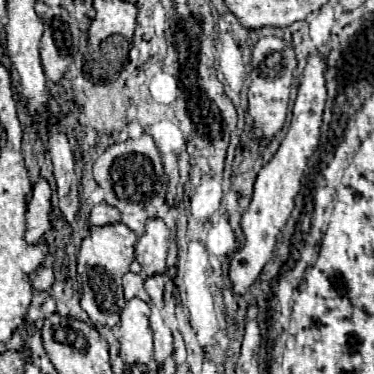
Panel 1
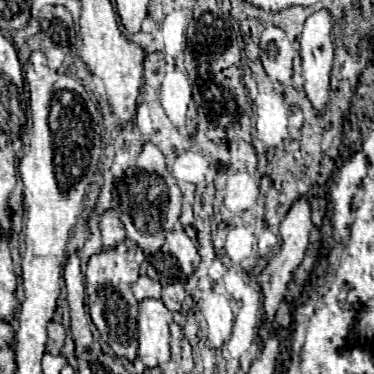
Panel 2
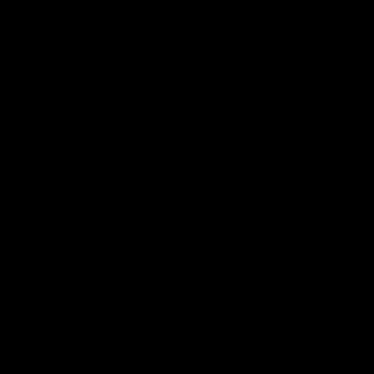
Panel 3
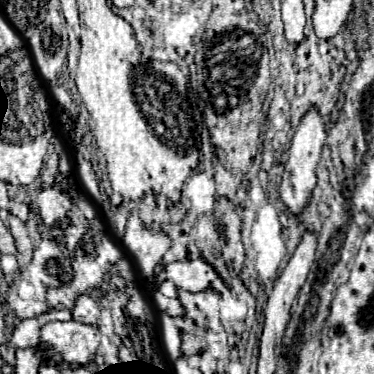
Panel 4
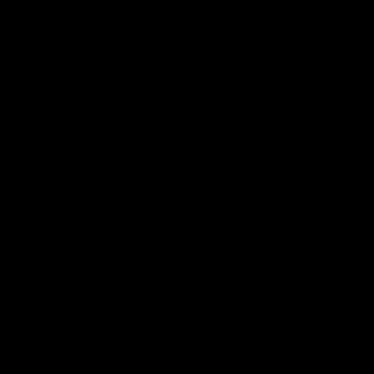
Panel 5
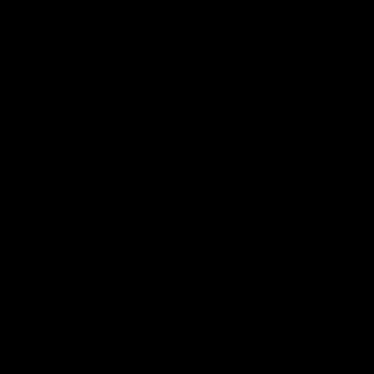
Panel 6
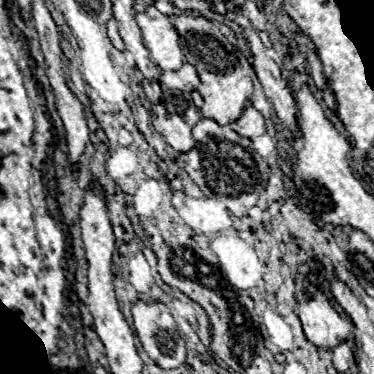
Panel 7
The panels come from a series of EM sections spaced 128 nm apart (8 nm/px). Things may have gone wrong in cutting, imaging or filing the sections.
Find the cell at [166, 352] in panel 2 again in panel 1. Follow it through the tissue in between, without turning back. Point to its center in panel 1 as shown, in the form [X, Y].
[136, 336]

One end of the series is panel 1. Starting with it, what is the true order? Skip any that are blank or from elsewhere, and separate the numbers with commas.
1, 7, 2, 4

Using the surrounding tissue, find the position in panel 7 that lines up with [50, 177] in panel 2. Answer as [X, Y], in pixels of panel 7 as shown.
[313, 141]

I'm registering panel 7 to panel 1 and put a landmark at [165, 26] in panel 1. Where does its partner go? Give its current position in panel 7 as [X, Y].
[276, 330]

